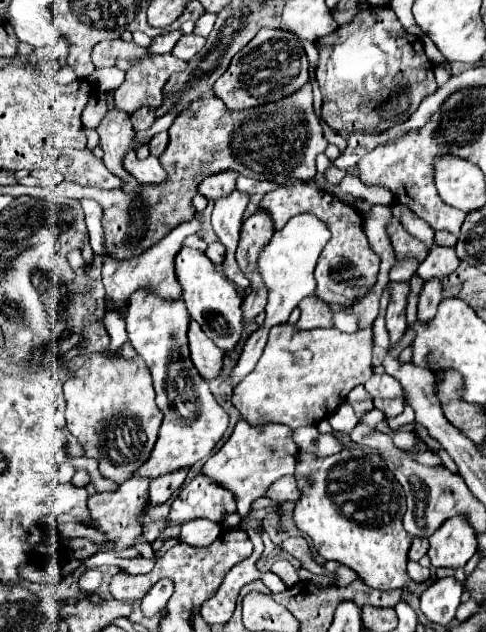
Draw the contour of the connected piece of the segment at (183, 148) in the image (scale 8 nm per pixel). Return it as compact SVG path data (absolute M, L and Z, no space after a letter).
M307 81L301 91L283 97L277 103L245 111L227 109L223 101L209 91L175 119L169 129L169 137L169 145L161 155L169 179L161 187L149 187L149 191L143 191L141 195L85 189L85 197L105 205L105 243L113 257L131 259L137 253L141 255L145 249L161 241L171 229L189 221L195 215L191 201L197 195L197 185L205 177L221 171L237 171L241 175L273 183L285 183L289 179L307 181L317 173L317 155L325 153L325 147L329 145L313 109L311 81Z

